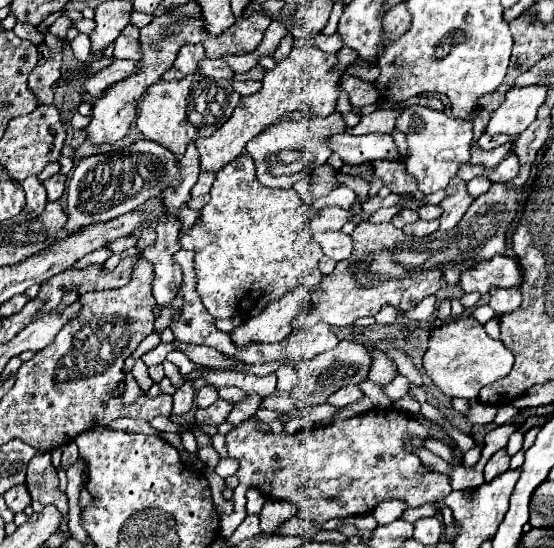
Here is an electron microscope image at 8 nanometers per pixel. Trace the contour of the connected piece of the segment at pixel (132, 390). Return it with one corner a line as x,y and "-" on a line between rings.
127,372
125,374
125,380
126,389
123,394
123,401
124,405
130,405
130,403
133,403
138,397
143,394
143,391
138,386
131,372

